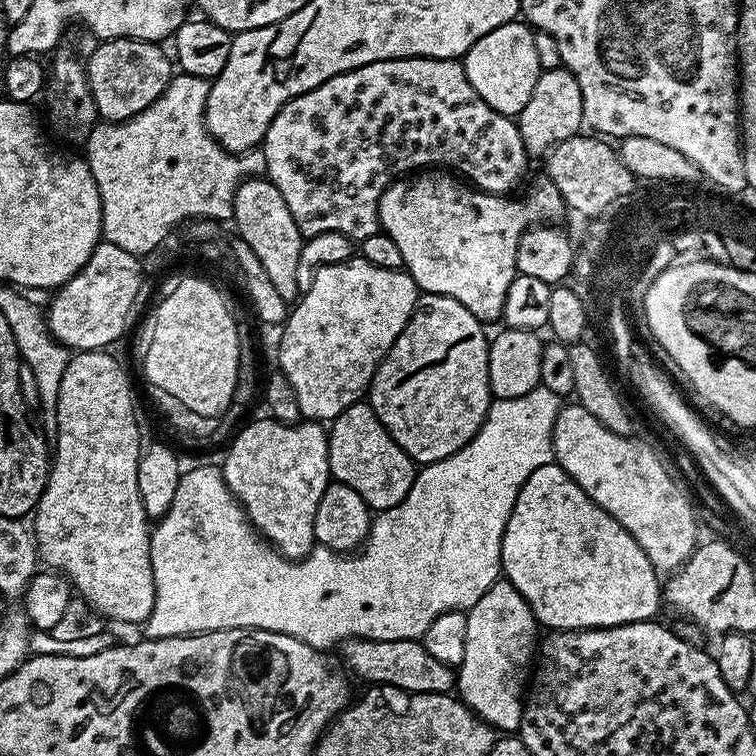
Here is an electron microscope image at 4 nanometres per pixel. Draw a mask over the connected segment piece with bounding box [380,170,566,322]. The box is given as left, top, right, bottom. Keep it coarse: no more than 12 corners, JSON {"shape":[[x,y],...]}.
{"shape":[[444,170],[397,178],[380,226],[421,293],[504,314],[522,234],[566,213]]}

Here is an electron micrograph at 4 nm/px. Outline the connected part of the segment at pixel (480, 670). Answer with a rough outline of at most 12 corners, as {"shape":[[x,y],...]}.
{"shape":[[497,582],[467,609],[458,696],[519,729],[538,621]]}

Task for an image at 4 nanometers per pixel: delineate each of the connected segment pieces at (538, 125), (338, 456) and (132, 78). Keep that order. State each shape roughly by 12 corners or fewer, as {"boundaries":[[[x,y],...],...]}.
{"boundaries":[[[541,71],[518,127],[529,157],[584,124],[578,78]],[[367,402],[331,421],[328,471],[369,509],[398,506],[417,465]],[[105,40],[88,63],[105,121],[138,115],[168,88],[159,43]]]}

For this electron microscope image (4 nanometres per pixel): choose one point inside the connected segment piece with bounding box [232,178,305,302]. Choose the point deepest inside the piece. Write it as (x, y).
(259, 212)

